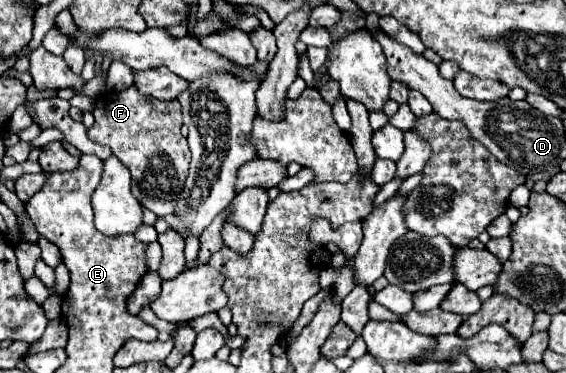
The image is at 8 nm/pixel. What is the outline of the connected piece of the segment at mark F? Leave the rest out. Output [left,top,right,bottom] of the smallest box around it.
[87,87,191,217]

